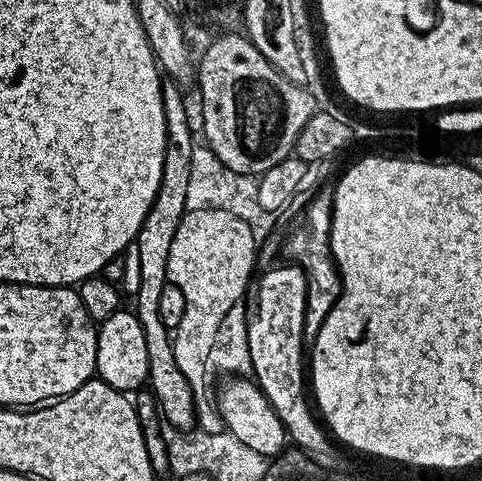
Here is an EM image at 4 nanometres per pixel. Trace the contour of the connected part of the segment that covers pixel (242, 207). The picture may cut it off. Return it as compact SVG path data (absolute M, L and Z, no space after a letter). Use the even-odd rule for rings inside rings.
M195 145L191 149L191 186L187 189L186 211L199 209L223 209L227 213L235 213L239 221L247 221L251 233L262 241L275 228L274 212L263 209L259 205L259 185L251 175L235 173L235 169L227 169L219 157L208 145Z

